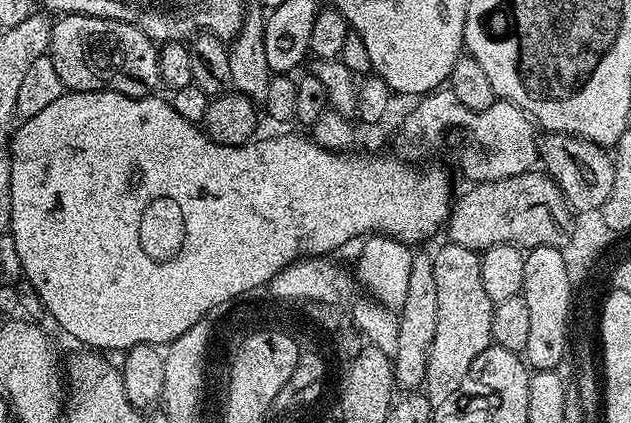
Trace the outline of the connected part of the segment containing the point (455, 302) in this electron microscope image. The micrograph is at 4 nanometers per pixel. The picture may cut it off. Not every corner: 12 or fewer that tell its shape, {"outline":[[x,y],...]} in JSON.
{"outline":[[433,252],[436,333],[424,394],[434,405],[468,383],[491,346],[494,303],[481,254]]}

